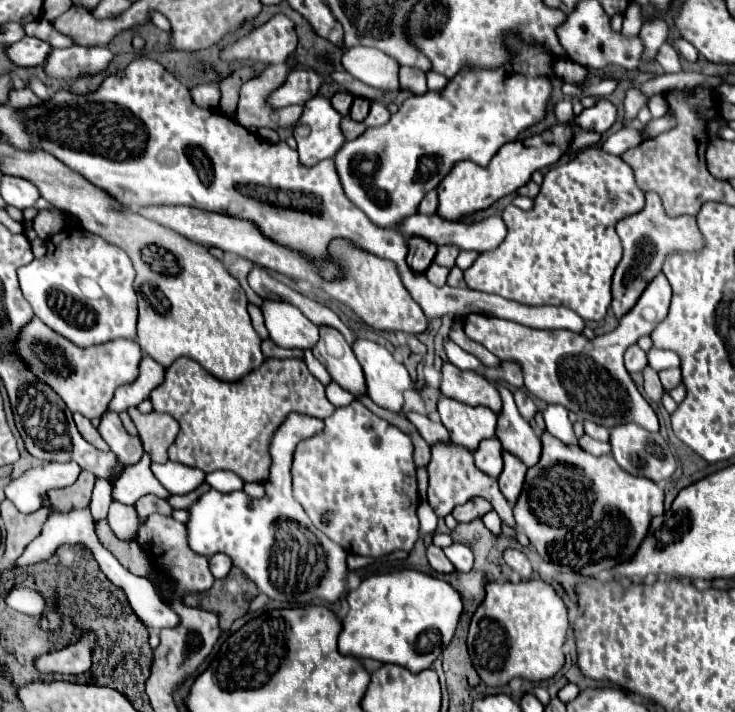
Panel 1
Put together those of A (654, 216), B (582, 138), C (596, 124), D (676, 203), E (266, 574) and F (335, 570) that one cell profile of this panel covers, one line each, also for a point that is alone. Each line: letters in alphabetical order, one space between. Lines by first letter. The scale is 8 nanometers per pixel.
A
B
C
D
E F

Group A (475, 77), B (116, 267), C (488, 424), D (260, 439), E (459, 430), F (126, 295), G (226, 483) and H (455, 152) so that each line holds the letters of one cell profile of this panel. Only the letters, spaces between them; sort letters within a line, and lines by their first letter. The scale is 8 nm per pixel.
A H
B F
C E
D
G

